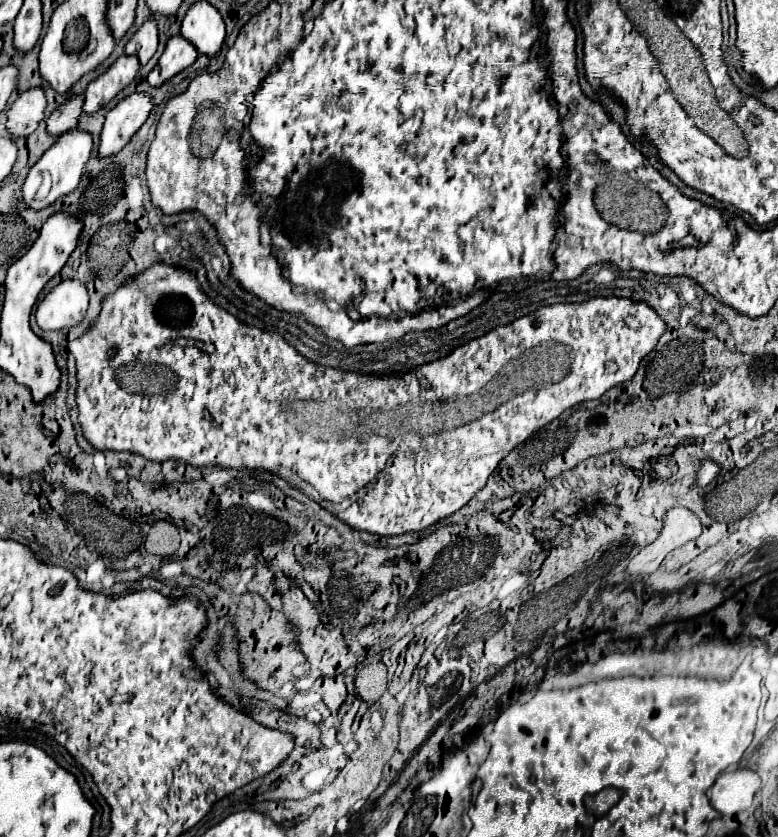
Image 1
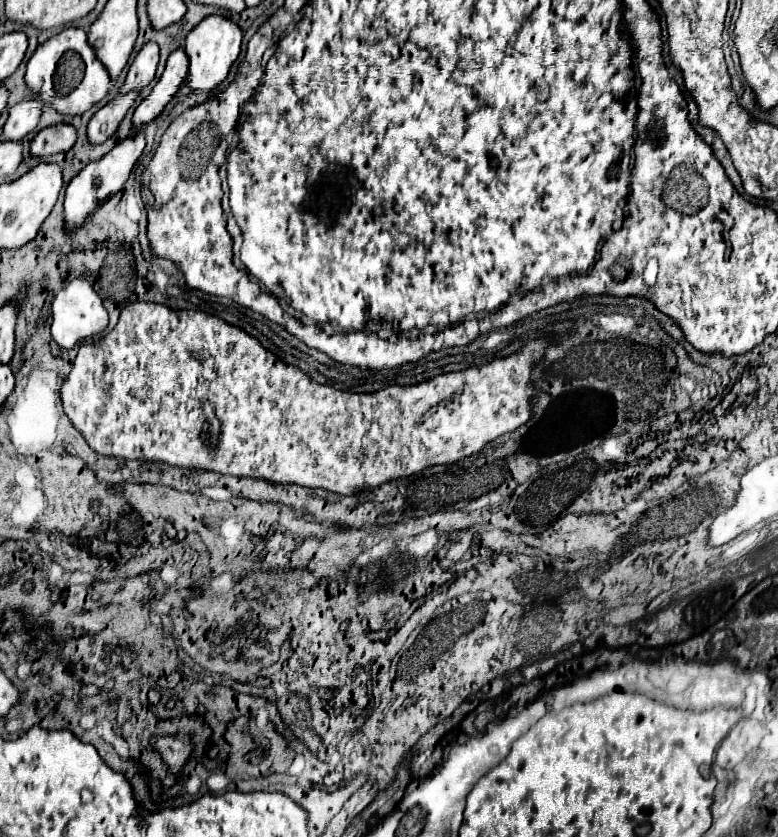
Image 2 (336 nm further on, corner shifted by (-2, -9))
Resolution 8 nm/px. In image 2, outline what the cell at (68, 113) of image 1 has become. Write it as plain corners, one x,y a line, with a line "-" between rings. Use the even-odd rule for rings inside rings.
66,123
46,127
32,139
30,153
38,155
38,157
46,157
46,155
68,151
74,145
76,135
78,135
76,129
72,125
66,125

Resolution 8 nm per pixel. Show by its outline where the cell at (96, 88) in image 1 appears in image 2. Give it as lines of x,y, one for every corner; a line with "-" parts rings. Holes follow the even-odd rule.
130,91
126,95
118,95
108,101
100,111
96,111
88,123
88,139
92,143
104,143
114,135
120,121
124,119
126,111
134,105
138,91

